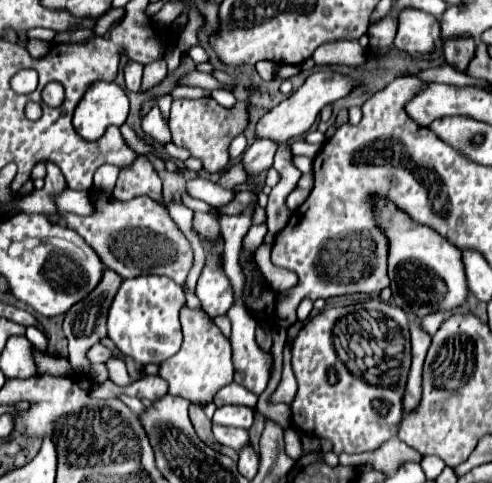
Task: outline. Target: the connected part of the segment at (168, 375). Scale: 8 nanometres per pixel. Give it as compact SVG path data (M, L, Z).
M188 306L180 312L184 342L178 354L160 364L160 376L170 384L170 394L184 396L192 404L206 406L214 400L216 392L234 382L232 350L230 340L202 310L190 310Z

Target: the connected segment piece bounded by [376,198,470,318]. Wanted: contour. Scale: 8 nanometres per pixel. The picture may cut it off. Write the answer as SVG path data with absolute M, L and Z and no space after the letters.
M382 198L376 200L376 206L378 220L386 228L390 240L388 276L392 288L392 302L406 314L414 314L418 318L462 306L468 300L470 292L462 252L454 244L448 244L448 240L444 240L438 232L432 232L432 228L424 228L422 224L408 220L408 216L392 208L392 204L384 202Z

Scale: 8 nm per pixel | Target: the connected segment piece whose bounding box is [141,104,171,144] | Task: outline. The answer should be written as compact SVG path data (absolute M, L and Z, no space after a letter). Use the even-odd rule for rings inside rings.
M157 104L143 118L141 128L145 135L152 136L154 140L158 140L161 144L171 142L171 132L168 122L163 119Z

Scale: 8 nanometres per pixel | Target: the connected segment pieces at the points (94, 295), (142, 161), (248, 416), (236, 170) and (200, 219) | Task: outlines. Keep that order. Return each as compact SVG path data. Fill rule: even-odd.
M104 268L104 274L102 274L102 280L98 282L98 286L80 302L74 304L74 308L70 308L66 312L66 318L64 318L64 334L68 338L68 360L74 368L74 372L78 374L86 374L90 370L90 362L86 358L86 350L100 342L102 338L108 338L108 332L106 332L106 320L108 320L108 310L110 310L110 304L118 292L122 284L122 278L116 276L114 270L110 268Z
M138 156L132 168L120 172L112 196L124 202L142 194L162 202L162 181L159 175L154 172L152 164L144 156Z
M222 406L216 410L212 422L220 426L238 426L238 428L250 428L252 426L254 410L248 406Z
M242 164L232 166L230 170L222 172L220 178L218 178L218 186L226 188L226 190L232 190L234 186L238 186L238 184L242 184L242 182L246 182L246 172L244 172Z
M196 212L192 226L194 226L194 230L196 230L198 234L202 234L202 236L206 236L206 238L210 238L210 240L216 240L218 234L220 234L218 220L216 220L214 216L210 216L210 214L200 214L200 212Z

